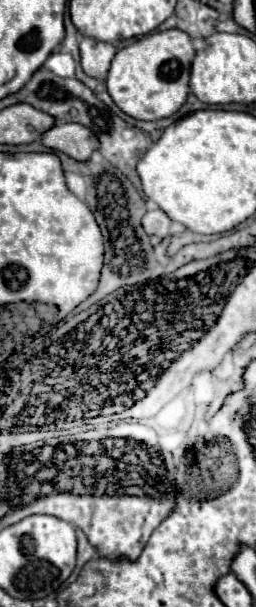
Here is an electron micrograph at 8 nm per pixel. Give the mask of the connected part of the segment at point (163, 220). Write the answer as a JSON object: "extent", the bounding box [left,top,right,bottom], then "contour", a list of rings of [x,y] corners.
{"extent":[143,209,171,237],"contour":[[[155,209],[155,211],[149,211],[145,217],[143,217],[143,227],[149,235],[157,235],[157,237],[167,237],[169,235],[169,227],[171,227],[171,219],[161,211],[161,209]]]}

